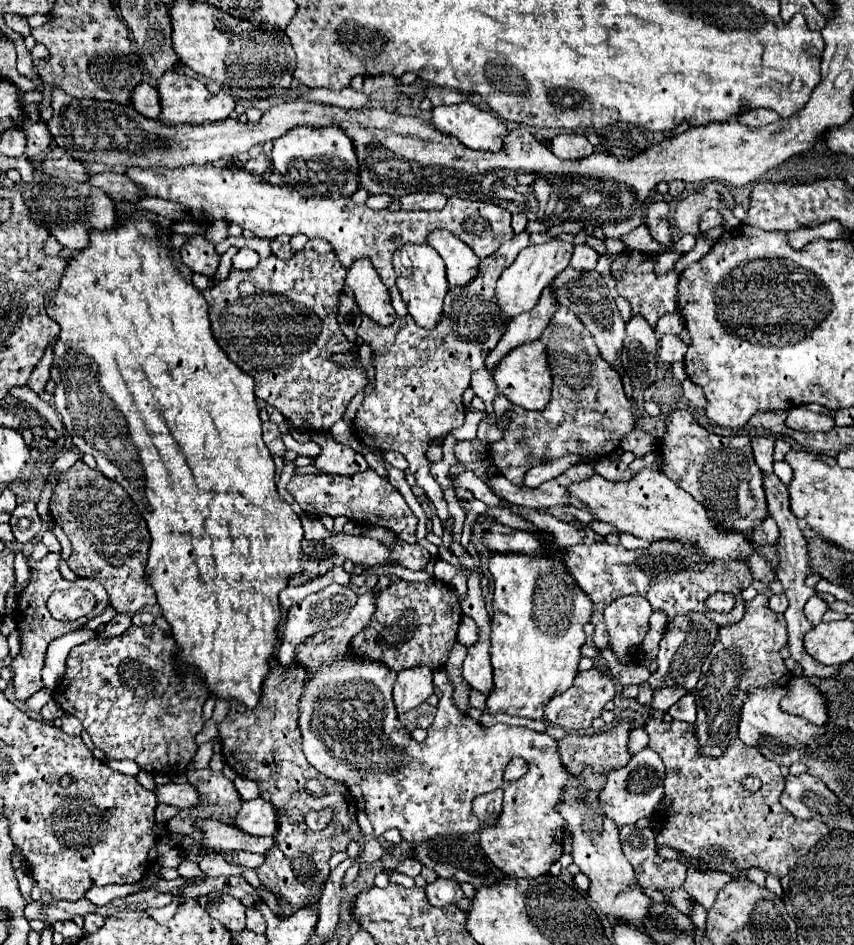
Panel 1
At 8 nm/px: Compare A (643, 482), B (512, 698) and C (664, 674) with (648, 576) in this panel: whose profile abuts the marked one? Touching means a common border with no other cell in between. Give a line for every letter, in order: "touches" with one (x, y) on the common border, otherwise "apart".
A: touches (700, 549)
B: touches (563, 568)
C: touches (700, 613)

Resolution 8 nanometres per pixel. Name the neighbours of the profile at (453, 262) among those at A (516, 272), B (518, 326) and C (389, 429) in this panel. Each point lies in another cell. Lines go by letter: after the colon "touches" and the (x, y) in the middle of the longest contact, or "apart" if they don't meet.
A: apart
B: apart
C: touches (470, 280)

